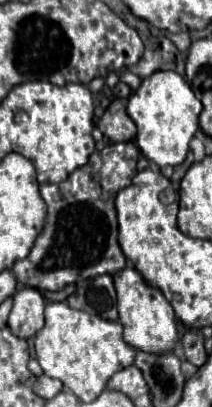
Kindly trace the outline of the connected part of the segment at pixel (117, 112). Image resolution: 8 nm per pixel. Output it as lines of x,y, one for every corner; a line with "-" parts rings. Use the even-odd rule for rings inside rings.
114,99
110,107
106,109
104,117
98,123
98,129
108,137
112,143
120,141
132,141
136,137
136,125
134,121
126,115
126,99

